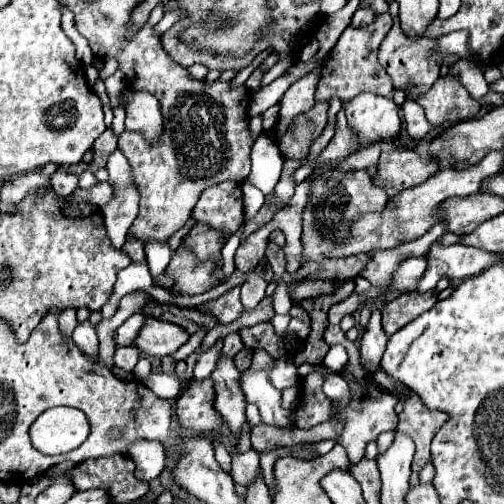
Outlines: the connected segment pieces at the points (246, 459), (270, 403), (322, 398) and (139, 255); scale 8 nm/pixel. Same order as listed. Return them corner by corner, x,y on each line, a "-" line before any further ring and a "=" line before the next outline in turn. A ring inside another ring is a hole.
249,450
245,454
235,454
231,452
233,456
233,480
243,484
243,486
249,486
249,482
253,482
253,478
257,478
257,470
261,468
259,466
259,454
255,450
=
269,370
241,376
241,388
245,392
247,402
257,404
263,424
275,426
275,428
295,428
293,410
287,410
281,406
281,392
271,386
267,376
269,376
=
319,368
303,378
303,396
301,396
301,406
297,408
297,426
299,428
313,428
325,420
329,420
331,414
331,400
323,394
321,384
323,378
329,370
=
127,234
127,240
125,240
125,246
123,248
133,258
133,262
145,260
145,252
143,252
143,246
141,246
141,240
139,238
129,238
129,234

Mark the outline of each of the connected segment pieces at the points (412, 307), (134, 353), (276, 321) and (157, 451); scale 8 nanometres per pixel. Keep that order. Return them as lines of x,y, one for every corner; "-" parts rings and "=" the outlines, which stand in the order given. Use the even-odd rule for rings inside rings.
429,290
429,292
413,292
413,294
405,294
395,298
393,302
383,306
383,330
387,336
395,334
399,328
403,328
405,324
413,322
417,316
421,316
423,312
431,310
431,306
435,306
437,302
437,292
=
125,346
125,348
117,348
115,350
115,366
125,370
125,372
133,372
135,364
139,362
139,350
135,346
=
275,314
273,320
271,320
271,324
273,324
276,334
281,336
281,338
287,335
290,320
290,315
283,316
279,314
=
135,442
133,446
129,446
129,456
137,464
135,476
139,480
151,482
165,468
165,448
161,446
161,442

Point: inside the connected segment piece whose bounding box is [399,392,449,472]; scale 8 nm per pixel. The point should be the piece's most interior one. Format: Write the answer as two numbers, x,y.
421,425

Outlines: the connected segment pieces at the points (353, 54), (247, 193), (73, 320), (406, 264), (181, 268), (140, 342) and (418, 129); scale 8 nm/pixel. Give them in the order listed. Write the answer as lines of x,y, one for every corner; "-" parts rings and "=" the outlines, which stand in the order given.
379,14
373,24
365,26
361,30
355,30
349,26
341,34
341,38
337,40
337,44
333,46
333,50
329,52
329,56
323,62
321,78
319,78
319,84
315,90
315,100
329,102
333,96
337,96
341,102
349,102
351,98
355,98
361,92
391,96
391,92
393,92
391,78
389,78
389,74
385,74
385,70
377,62
379,44
383,42
383,38
391,30
391,26
393,26
393,18
389,14
=
245,184
241,190
243,190
243,202
245,202
245,224
247,224
247,222
257,214
257,210
263,206
265,196
263,196
261,190
257,190
257,188
251,186
251,184
=
67,308
59,316
59,327
63,333
67,333
69,337
72,336
72,333
77,326
78,321
76,317
76,310
72,308
=
407,258
401,262
401,266
395,270
393,278
391,278
391,290
399,290
399,292
409,292
409,290
417,290
417,284
425,272
427,262
423,258
=
179,250
171,258
171,264
167,266
167,274
173,276
175,280
173,290
177,294
201,294
215,284
215,278
211,276
213,268
215,268
213,260
205,264
197,264
195,256
189,250
=
145,316
145,324
139,330
133,344
141,352
147,352
151,356
164,357
173,354
187,340
189,340
189,334
181,326
=
405,100
403,104
403,118
407,122
407,132
413,140
421,140
425,138
435,126
431,126
425,118
425,112
421,110
421,106
413,100

